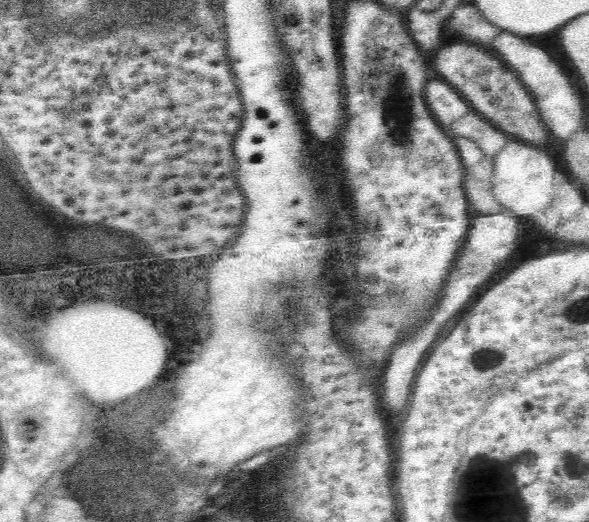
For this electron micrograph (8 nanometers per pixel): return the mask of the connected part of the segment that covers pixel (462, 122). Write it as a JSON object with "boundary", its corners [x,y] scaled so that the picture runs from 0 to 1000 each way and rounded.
{"boundary":[[[798,211],[779,230],[772,230],[762,243],[776,261],[786,261],[803,272],[810,272],[810,280],[834,301],[844,299],[851,291],[851,284],[857,284],[857,276],[864,272],[861,261],[847,249],[840,249],[837,241],[830,241],[825,230],[806,213]]]}

